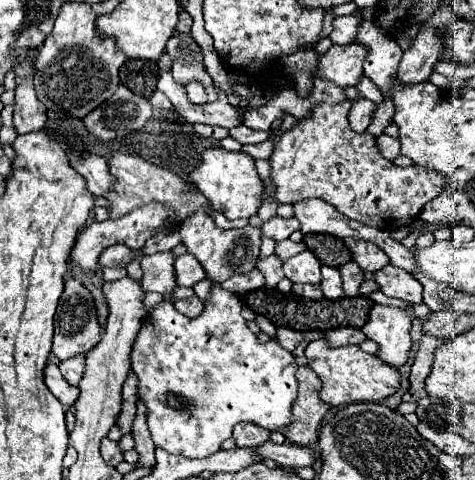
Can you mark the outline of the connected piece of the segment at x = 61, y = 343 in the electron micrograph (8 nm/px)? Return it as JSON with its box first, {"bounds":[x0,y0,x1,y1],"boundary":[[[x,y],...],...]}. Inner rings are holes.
{"bounds":[53,278,101,360],"boundary":[[[65,278],[65,290],[59,300],[59,308],[55,314],[55,338],[53,338],[53,354],[59,360],[73,358],[77,354],[87,354],[97,342],[101,340],[101,328],[97,322],[97,310],[91,292],[75,280]],[[83,302],[85,302],[85,316],[83,316]]]}

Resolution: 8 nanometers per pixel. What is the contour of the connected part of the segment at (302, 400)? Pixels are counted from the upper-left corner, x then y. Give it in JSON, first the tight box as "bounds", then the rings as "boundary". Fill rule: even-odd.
{"bounds":[283,366,331,446],"boundary":[[[307,366],[299,368],[297,380],[299,380],[299,394],[293,402],[293,424],[283,432],[289,442],[309,446],[317,442],[317,430],[331,406],[319,398],[321,380],[311,368]]]}

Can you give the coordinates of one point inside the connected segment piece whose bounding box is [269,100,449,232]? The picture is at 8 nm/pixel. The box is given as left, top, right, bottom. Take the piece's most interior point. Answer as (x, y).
(321, 157)

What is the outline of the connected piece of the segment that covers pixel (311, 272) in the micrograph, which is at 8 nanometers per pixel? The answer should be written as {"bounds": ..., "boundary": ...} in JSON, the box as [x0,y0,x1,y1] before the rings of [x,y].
{"bounds":[283,250,321,284],"boundary":[[[303,250],[293,258],[283,262],[283,272],[291,282],[319,284],[321,282],[321,262],[311,250]]]}

